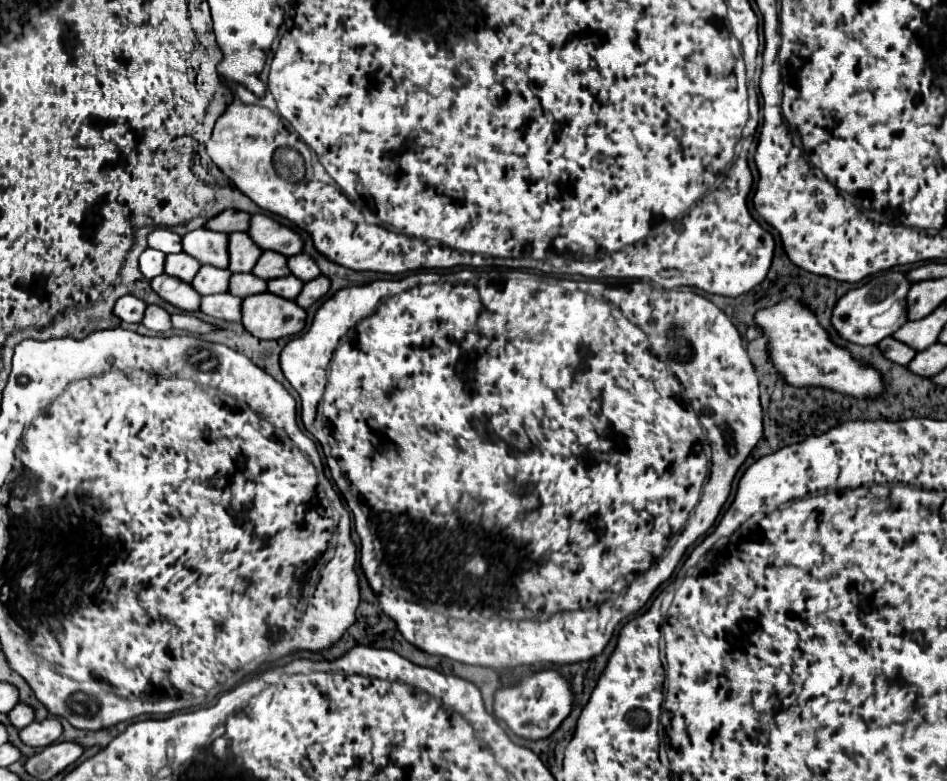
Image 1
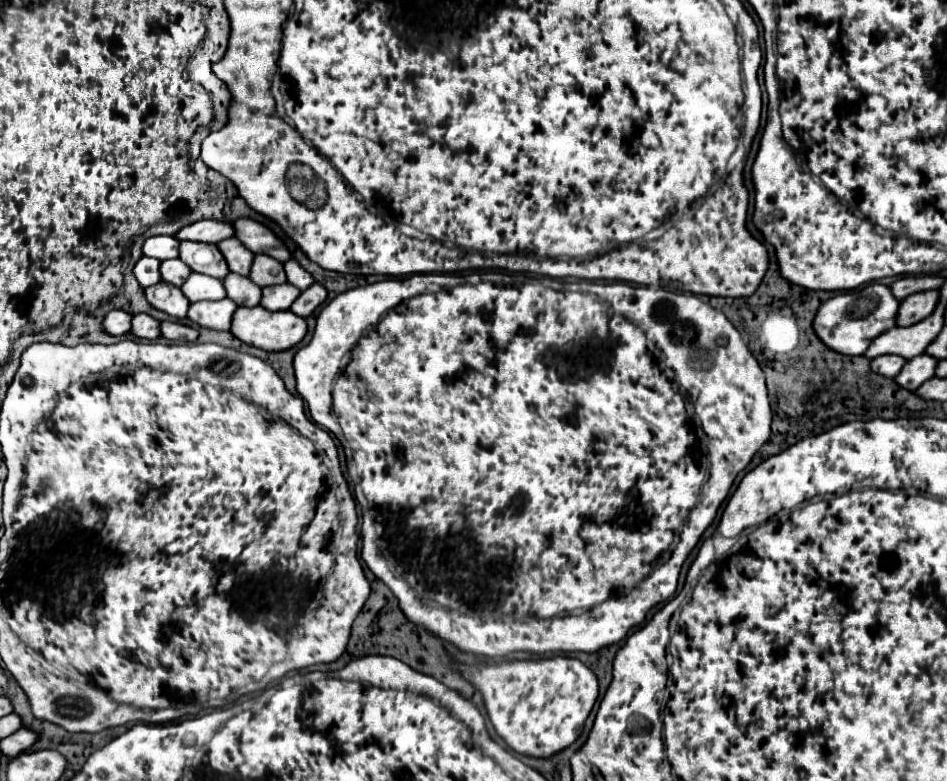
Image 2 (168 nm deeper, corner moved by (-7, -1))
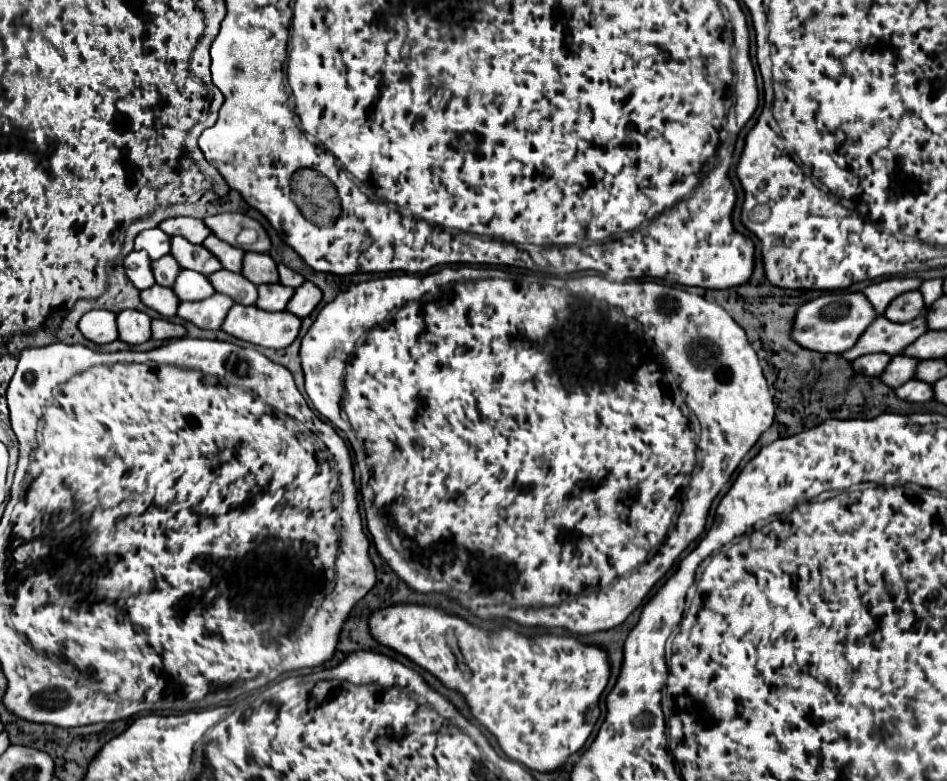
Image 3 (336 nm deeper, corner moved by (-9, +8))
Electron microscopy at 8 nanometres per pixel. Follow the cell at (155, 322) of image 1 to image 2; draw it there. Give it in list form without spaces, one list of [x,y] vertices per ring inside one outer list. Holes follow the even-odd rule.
[[[145,313],[133,315],[131,335],[137,339],[157,339],[159,337],[159,321],[155,321],[153,317],[149,317]]]

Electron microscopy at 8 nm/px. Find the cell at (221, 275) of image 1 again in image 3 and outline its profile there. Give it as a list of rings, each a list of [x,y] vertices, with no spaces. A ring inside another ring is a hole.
[[[181,270],[179,272],[173,290],[175,290],[175,294],[179,296],[181,302],[203,300],[203,298],[213,296],[213,292],[215,292],[215,288],[211,288],[207,276],[199,274],[199,272],[191,272],[191,270]]]

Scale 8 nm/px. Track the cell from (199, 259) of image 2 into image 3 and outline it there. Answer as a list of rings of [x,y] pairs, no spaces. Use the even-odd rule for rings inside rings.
[[[183,236],[171,238],[171,254],[177,258],[181,268],[195,270],[195,272],[201,272],[205,276],[223,268],[219,264],[219,260],[215,260],[215,256],[211,256],[211,252],[207,252],[207,248],[195,246],[189,240],[183,240]]]

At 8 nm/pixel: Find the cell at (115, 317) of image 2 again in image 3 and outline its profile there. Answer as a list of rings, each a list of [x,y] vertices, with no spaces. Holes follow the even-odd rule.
[[[91,310],[79,320],[79,330],[85,334],[85,338],[97,344],[111,342],[119,336],[115,316],[117,316],[115,312],[107,312],[107,310]]]

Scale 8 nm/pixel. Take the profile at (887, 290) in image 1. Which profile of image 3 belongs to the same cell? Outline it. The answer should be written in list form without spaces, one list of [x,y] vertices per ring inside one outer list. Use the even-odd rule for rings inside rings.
[[[847,290],[827,292],[803,304],[797,310],[795,326],[793,326],[793,340],[801,344],[803,348],[809,348],[815,352],[841,354],[857,344],[861,334],[871,326],[875,318],[879,318],[879,312],[873,308],[873,304],[867,300],[863,292],[847,292]]]

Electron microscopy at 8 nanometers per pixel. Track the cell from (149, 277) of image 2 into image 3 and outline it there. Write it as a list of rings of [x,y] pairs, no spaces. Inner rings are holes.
[[[131,252],[125,260],[125,272],[127,278],[139,288],[151,288],[155,284],[155,278],[151,276],[151,260],[147,260],[147,252]]]

